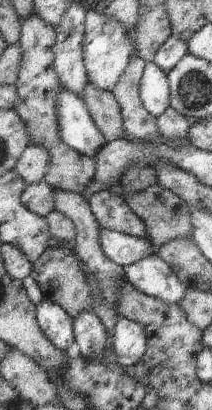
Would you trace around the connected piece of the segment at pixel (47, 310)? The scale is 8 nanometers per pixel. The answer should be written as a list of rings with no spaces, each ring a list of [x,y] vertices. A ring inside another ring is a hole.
[[[42,299],[40,304],[35,307],[35,313],[44,336],[54,346],[66,352],[75,341],[72,321],[66,311],[58,304],[48,299]]]

